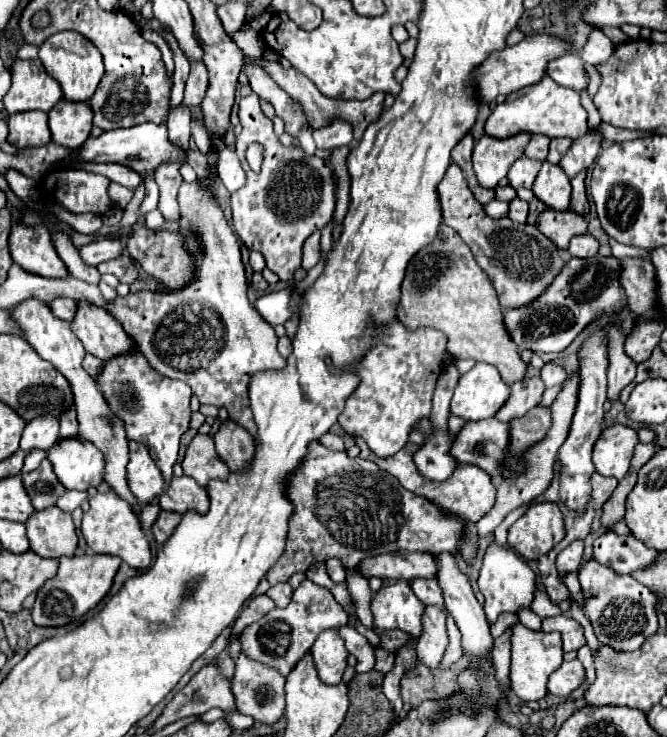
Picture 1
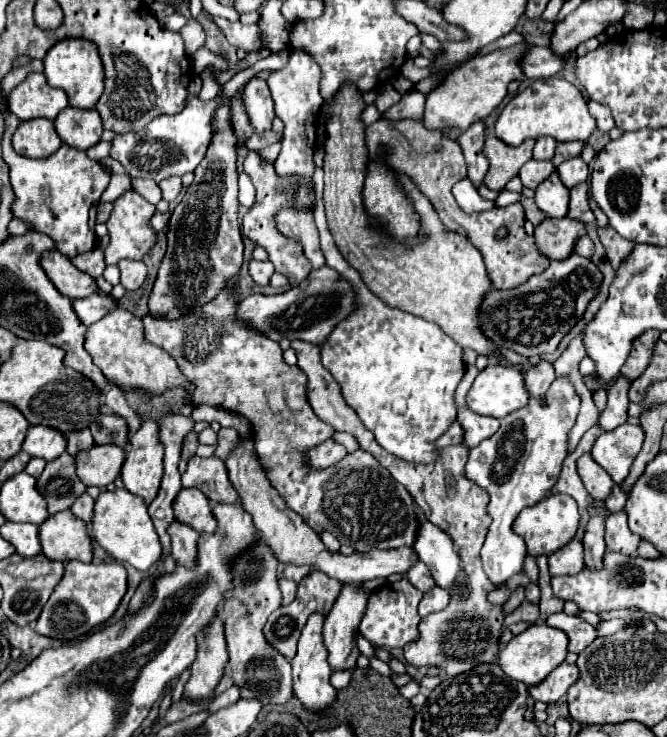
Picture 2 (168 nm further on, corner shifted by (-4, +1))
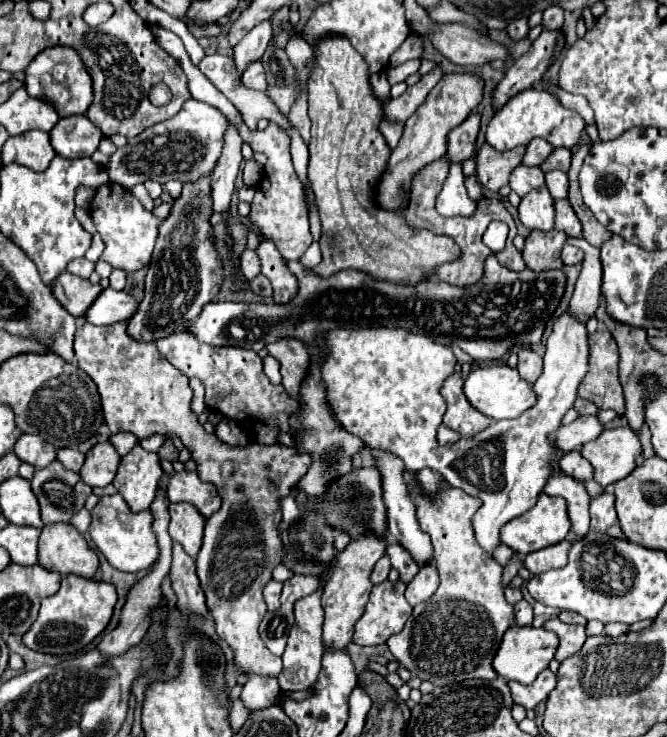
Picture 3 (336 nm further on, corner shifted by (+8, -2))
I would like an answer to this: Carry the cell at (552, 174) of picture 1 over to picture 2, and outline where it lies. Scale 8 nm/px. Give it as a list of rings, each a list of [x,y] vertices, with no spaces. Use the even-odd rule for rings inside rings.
[[[554,171],[536,187],[536,205],[546,213],[546,217],[564,217],[568,213],[570,189],[560,181],[560,175]]]

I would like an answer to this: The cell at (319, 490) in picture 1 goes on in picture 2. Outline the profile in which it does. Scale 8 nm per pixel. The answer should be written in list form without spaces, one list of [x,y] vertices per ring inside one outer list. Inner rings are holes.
[[[228,281],[228,285],[218,293],[218,297],[208,301],[208,305],[196,307],[192,309],[192,313],[186,313],[184,317],[174,321],[154,317],[152,313],[144,315],[142,325],[146,341],[152,341],[176,359],[184,377],[188,377],[188,381],[194,385],[194,405],[222,407],[226,411],[246,417],[252,423],[256,455],[262,461],[266,477],[270,479],[272,487],[280,493],[280,497],[286,501],[286,505],[294,509],[304,519],[304,523],[308,523],[318,535],[328,531],[334,537],[338,537],[342,545],[348,545],[360,553],[372,549],[388,549],[394,539],[386,537],[416,537],[418,511],[410,493],[404,489],[404,485],[392,479],[388,469],[382,467],[370,453],[358,449],[354,453],[348,453],[344,459],[340,459],[336,465],[330,465],[328,469],[314,469],[308,463],[306,451],[331,438],[335,430],[324,421],[320,421],[320,417],[316,417],[316,413],[308,405],[308,381],[304,377],[304,371],[300,367],[290,367],[284,363],[280,345],[276,341],[268,341],[268,337],[264,337],[262,333],[250,333],[248,325],[232,321],[232,313],[236,313],[238,305],[236,289],[236,281]]]

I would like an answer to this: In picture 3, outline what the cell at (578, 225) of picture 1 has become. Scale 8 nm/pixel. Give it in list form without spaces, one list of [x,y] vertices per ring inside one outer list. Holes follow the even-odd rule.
[[[556,230],[530,232],[530,236],[526,238],[524,252],[522,252],[526,268],[536,270],[536,272],[562,268],[564,264],[560,260],[560,252],[562,252],[562,246],[566,244],[566,238],[568,236],[564,232],[556,232]]]

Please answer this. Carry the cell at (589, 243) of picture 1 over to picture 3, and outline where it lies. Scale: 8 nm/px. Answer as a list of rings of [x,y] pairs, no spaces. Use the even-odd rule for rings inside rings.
[[[566,244],[566,246],[564,246],[564,250],[562,250],[562,262],[564,262],[566,266],[580,264],[580,262],[582,262],[582,258],[584,258],[584,252],[582,252],[580,248],[570,246],[570,244]]]

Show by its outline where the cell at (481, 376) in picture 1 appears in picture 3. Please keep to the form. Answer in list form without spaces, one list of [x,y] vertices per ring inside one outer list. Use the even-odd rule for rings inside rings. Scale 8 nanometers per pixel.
[[[488,364],[482,368],[474,368],[464,382],[464,394],[476,410],[490,416],[492,420],[516,418],[536,404],[536,392],[532,384],[524,382],[518,370],[510,368],[508,364]]]

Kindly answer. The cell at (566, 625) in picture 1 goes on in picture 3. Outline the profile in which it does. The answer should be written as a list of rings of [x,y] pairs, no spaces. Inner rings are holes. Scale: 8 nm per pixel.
[[[550,620],[544,624],[546,630],[554,632],[560,638],[560,646],[556,650],[556,660],[562,662],[566,658],[570,658],[572,654],[580,652],[584,640],[586,640],[586,632],[584,626],[572,626],[572,624],[564,624],[562,620]]]

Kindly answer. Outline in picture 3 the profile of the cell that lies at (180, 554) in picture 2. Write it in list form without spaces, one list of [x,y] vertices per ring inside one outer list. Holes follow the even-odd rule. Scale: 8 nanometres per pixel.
[[[174,542],[174,560],[170,568],[170,580],[178,596],[180,610],[190,610],[202,616],[208,612],[206,598],[204,598],[204,592],[196,576],[194,560],[184,552],[184,548],[178,542]]]

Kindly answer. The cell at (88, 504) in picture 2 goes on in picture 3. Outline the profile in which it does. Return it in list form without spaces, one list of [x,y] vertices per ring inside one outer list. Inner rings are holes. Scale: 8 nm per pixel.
[[[82,508],[76,516],[72,516],[72,520],[70,520],[70,524],[80,532],[80,534],[84,534],[88,528],[90,528],[90,522],[92,522],[92,518],[90,518],[90,512],[86,510],[86,508]]]

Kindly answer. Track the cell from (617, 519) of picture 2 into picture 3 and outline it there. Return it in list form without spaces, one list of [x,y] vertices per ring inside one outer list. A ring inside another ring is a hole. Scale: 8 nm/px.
[[[612,490],[602,492],[590,500],[590,518],[592,518],[592,528],[596,528],[598,532],[606,532],[608,526],[618,522]]]

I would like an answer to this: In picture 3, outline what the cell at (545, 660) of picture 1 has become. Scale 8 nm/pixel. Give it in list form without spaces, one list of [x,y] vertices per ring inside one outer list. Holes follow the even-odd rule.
[[[512,626],[508,628],[508,632],[502,638],[502,644],[494,656],[494,670],[498,672],[498,676],[506,678],[506,680],[516,680],[522,684],[532,684],[534,678],[548,668],[550,660],[554,658],[554,652],[558,648],[558,638],[544,630],[544,628],[534,628],[534,626]]]

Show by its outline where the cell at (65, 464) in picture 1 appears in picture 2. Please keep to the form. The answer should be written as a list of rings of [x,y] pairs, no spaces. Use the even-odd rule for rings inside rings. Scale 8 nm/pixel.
[[[94,445],[92,449],[74,455],[74,459],[78,463],[76,475],[86,487],[106,487],[120,475],[124,463],[124,449],[116,445]]]

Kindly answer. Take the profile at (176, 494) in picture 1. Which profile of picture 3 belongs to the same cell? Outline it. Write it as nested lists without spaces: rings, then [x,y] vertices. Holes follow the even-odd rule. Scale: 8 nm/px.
[[[186,502],[170,504],[170,536],[174,542],[182,544],[188,556],[196,558],[200,546],[202,546],[202,534],[204,534],[204,518],[200,512]]]

